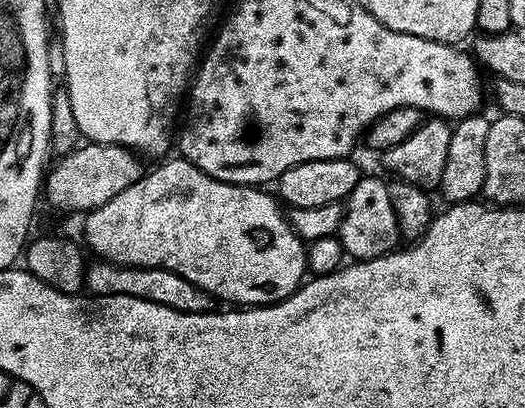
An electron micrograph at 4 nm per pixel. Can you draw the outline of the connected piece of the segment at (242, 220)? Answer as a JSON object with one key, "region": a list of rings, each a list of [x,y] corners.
{"region":[[[182,158],[166,160],[162,161],[164,164],[160,168],[155,168],[152,172],[150,169],[140,180],[133,182],[133,186],[121,190],[121,194],[109,198],[109,202],[105,202],[86,213],[84,220],[87,221],[83,224],[83,236],[87,239],[88,244],[86,244],[86,247],[88,249],[91,247],[96,252],[94,254],[96,257],[110,260],[111,263],[120,266],[128,268],[164,268],[173,274],[181,274],[181,278],[193,282],[193,286],[205,290],[213,298],[219,299],[220,296],[223,300],[232,300],[235,303],[232,305],[235,306],[262,306],[264,304],[279,304],[282,300],[288,300],[301,287],[308,275],[307,244],[291,228],[280,201],[272,193],[271,197],[267,190],[259,186],[221,182]]]}

